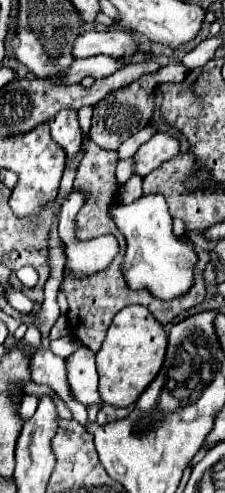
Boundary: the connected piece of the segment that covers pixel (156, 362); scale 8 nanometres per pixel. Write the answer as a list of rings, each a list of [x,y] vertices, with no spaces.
[[[127,306],[121,310],[107,330],[101,350],[97,352],[99,394],[105,404],[129,406],[135,404],[143,390],[159,374],[167,352],[167,334],[145,306]]]

